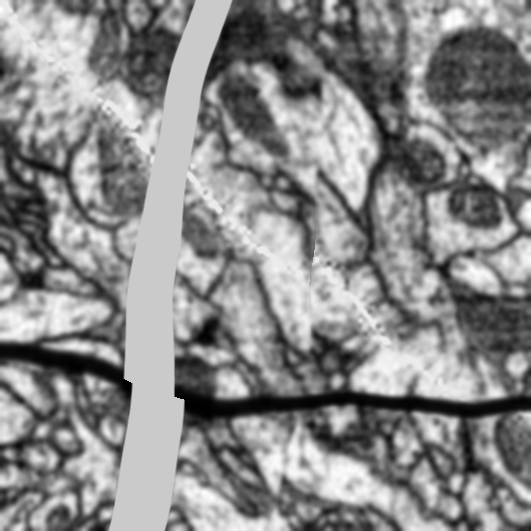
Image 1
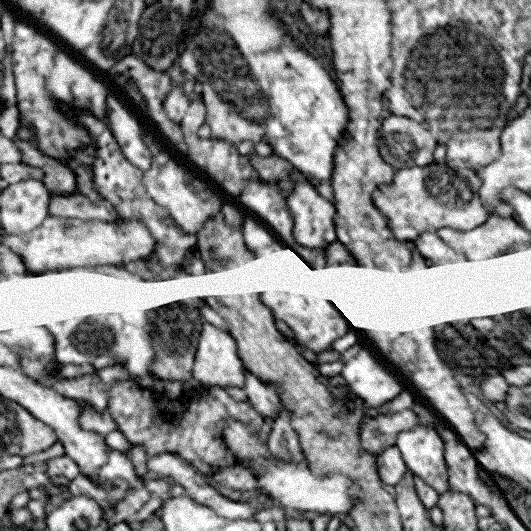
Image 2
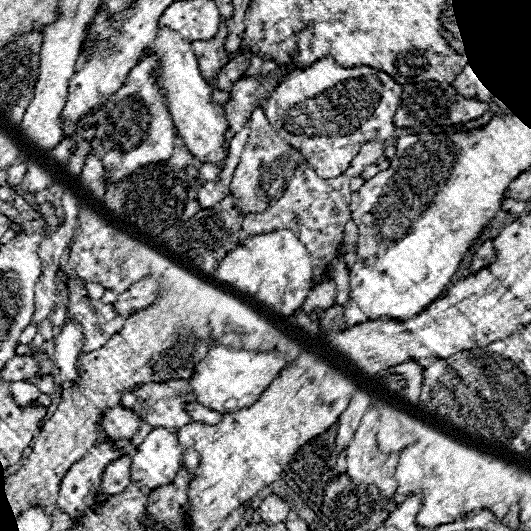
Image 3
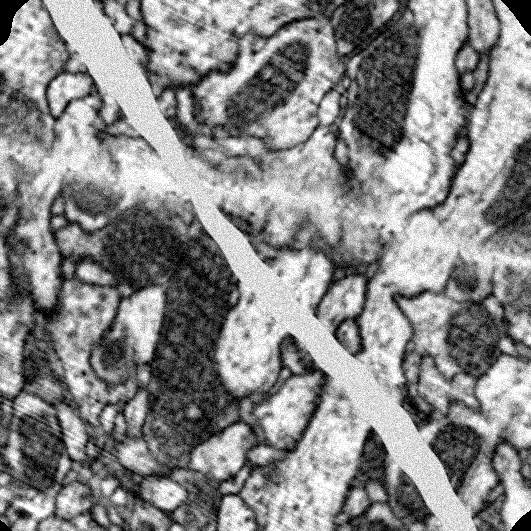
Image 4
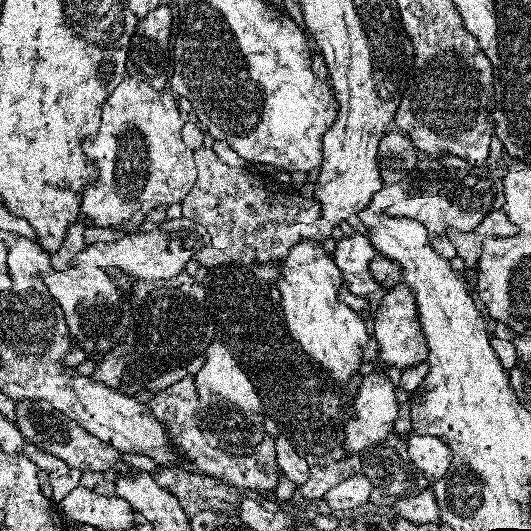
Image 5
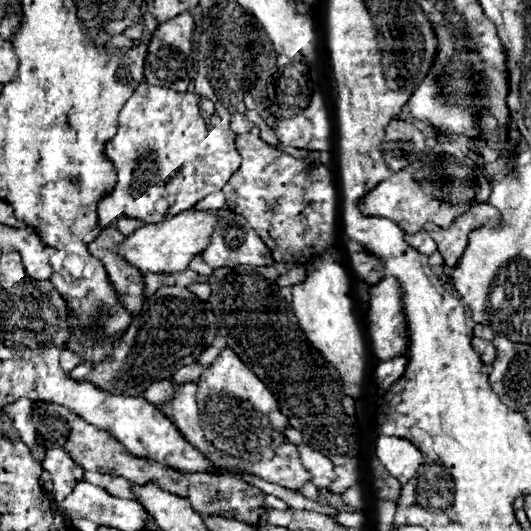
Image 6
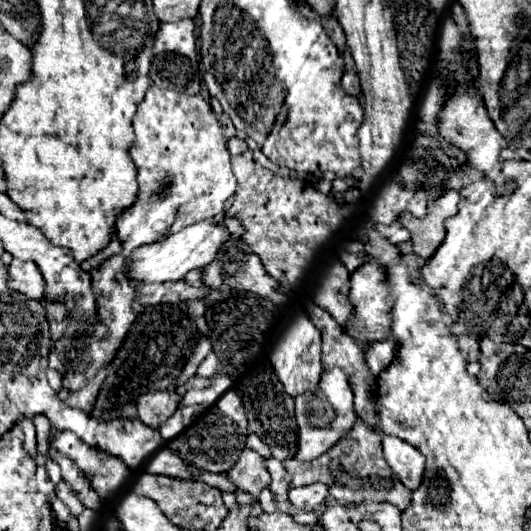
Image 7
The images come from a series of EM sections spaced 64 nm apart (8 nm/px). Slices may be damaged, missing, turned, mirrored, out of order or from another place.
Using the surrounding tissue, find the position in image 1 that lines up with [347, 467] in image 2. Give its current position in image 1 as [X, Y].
[352, 456]

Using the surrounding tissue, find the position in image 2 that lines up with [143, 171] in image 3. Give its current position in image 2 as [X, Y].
[143, 332]

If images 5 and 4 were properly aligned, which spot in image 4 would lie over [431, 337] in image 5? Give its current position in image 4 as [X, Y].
[312, 438]

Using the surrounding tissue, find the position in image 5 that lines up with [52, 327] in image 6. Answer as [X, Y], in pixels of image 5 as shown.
[48, 330]

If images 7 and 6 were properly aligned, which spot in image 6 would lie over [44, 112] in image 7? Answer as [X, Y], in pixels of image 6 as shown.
[32, 115]

